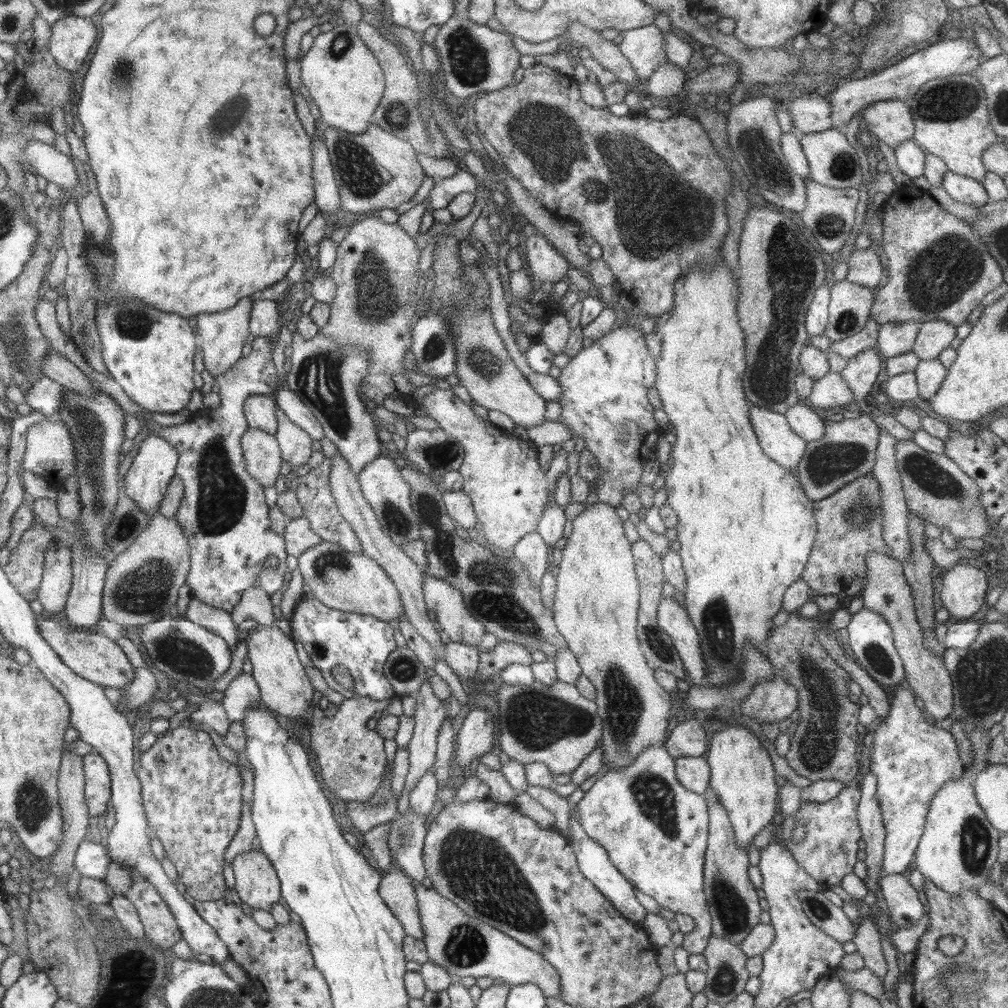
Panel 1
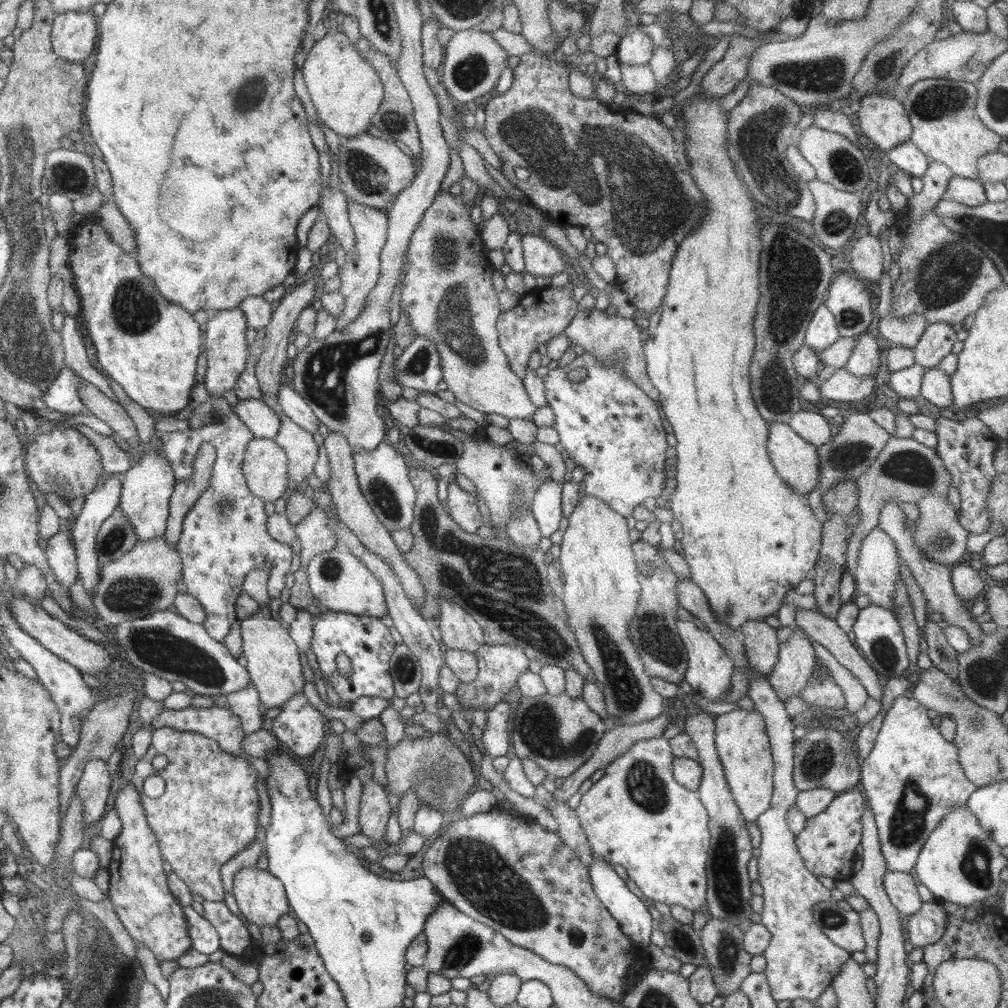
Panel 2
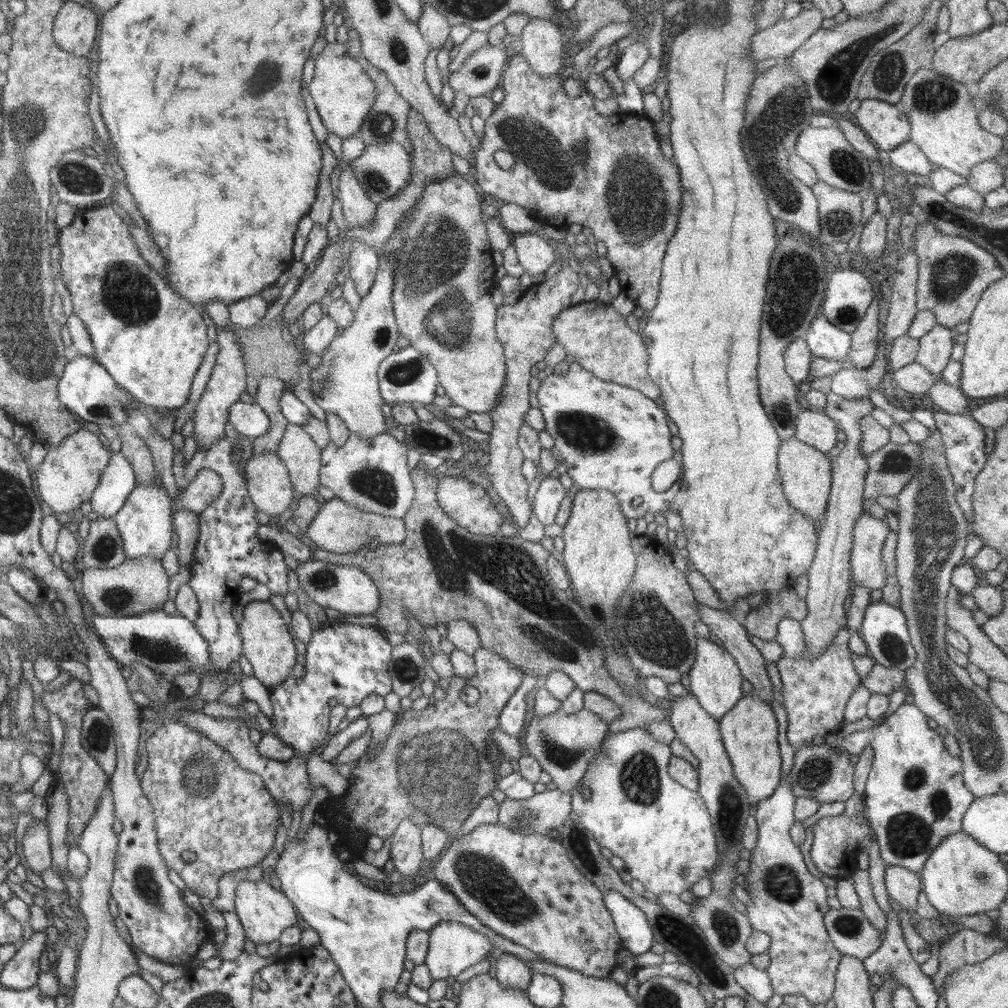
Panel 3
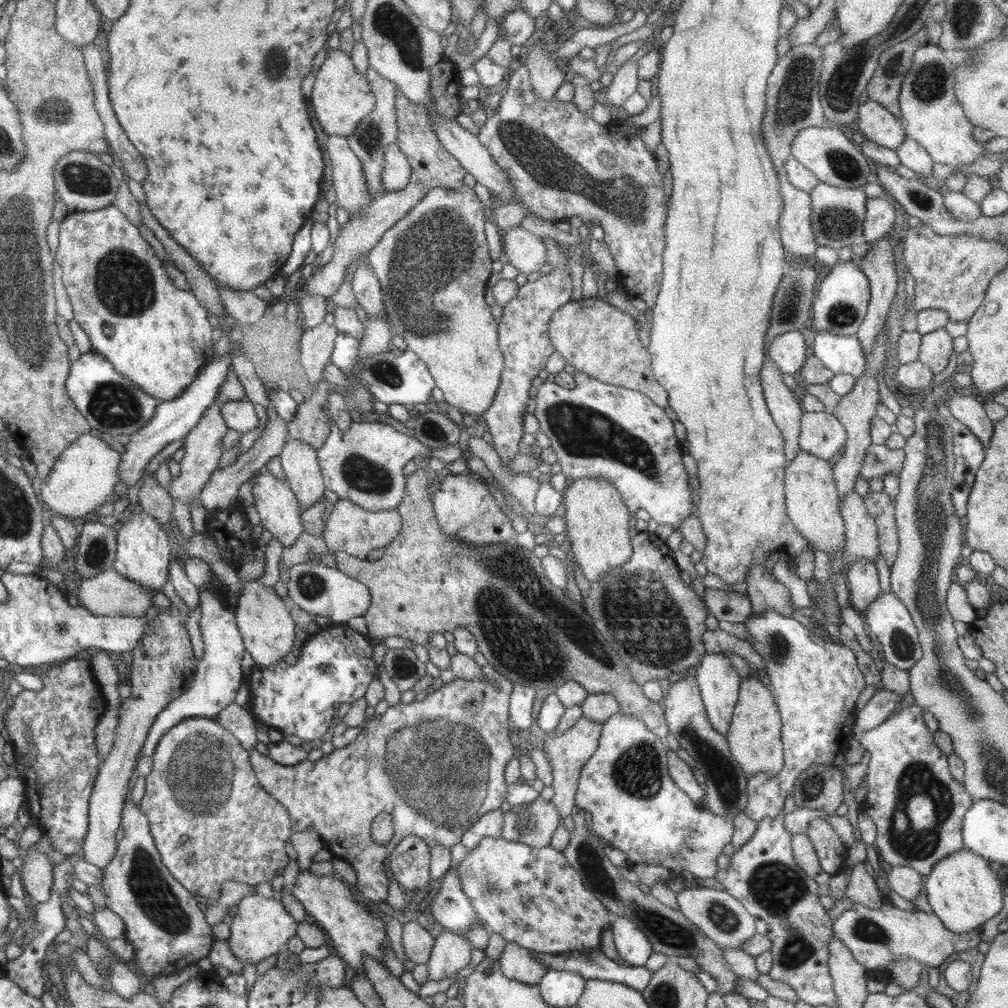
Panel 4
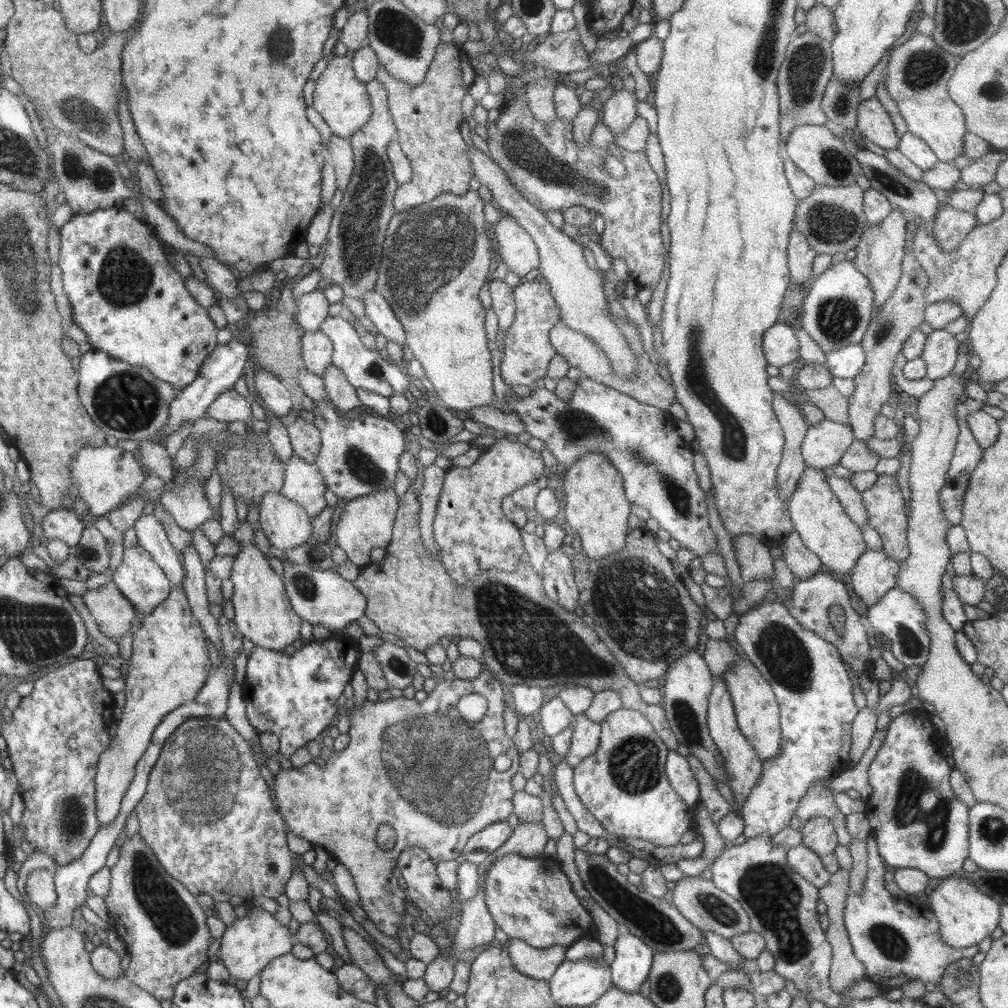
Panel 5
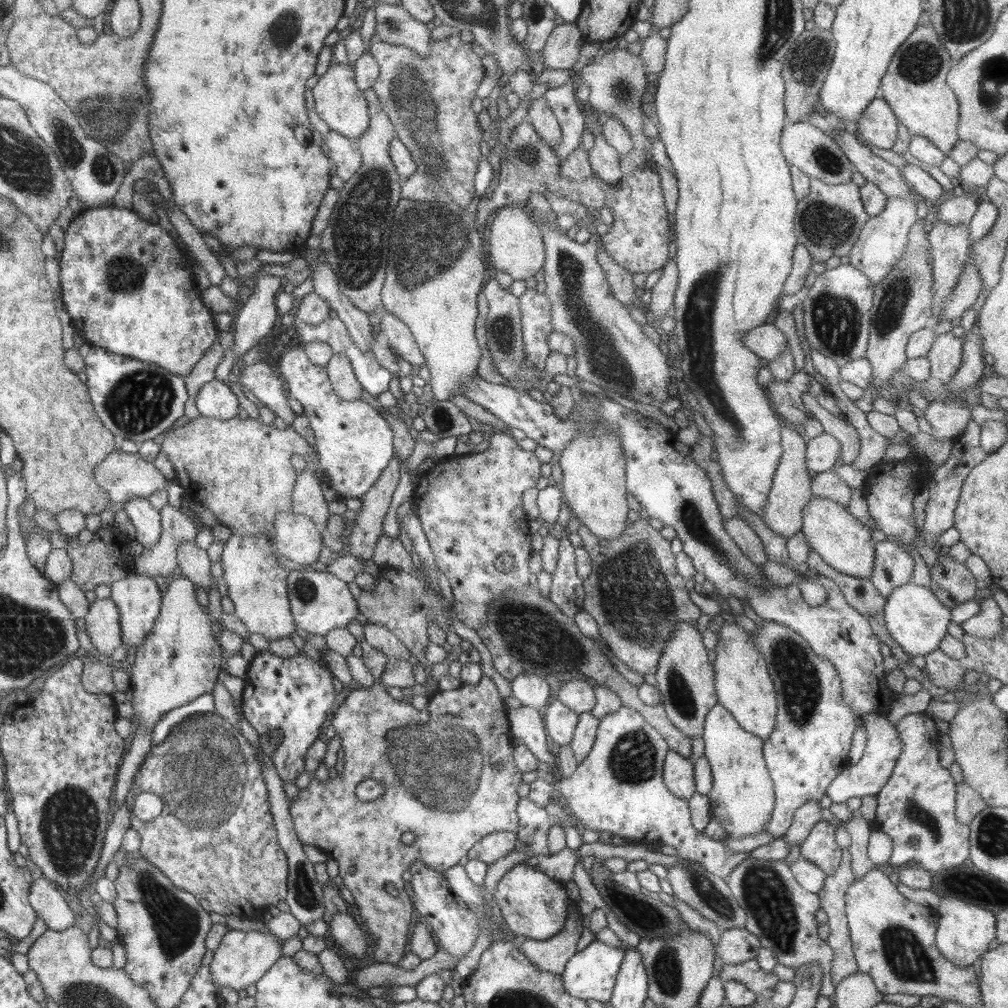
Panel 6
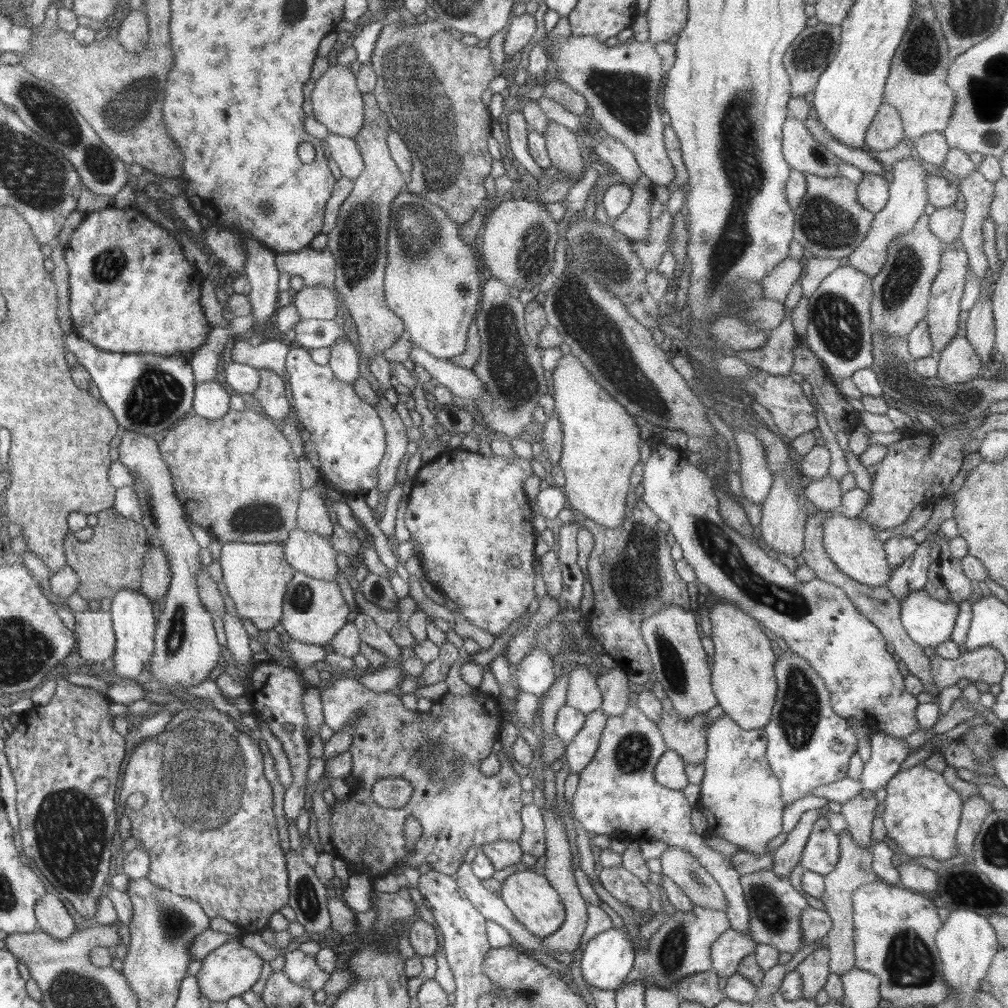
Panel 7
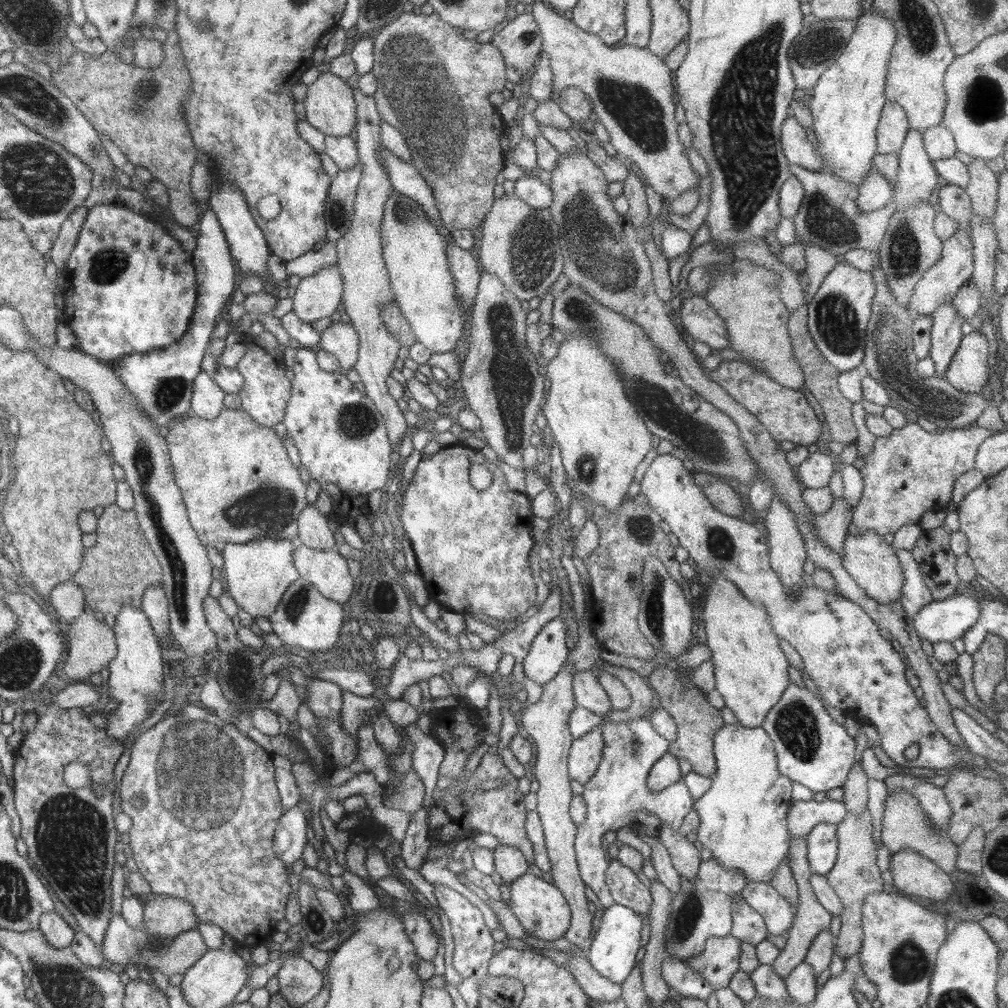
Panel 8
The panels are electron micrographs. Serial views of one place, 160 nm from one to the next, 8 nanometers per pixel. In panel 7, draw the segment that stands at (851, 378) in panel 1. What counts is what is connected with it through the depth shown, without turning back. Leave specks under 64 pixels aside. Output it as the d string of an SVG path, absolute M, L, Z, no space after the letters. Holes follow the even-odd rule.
M912 157L903 158L890 167L888 172L888 201L884 208L881 208L880 212L874 215L872 226L866 238L856 247L854 252L849 254L850 265L856 270L871 278L882 270L888 256L887 244L901 234L911 231L919 216L924 213L924 207L929 204L928 196L926 196L926 181L930 173L925 165L915 161Z

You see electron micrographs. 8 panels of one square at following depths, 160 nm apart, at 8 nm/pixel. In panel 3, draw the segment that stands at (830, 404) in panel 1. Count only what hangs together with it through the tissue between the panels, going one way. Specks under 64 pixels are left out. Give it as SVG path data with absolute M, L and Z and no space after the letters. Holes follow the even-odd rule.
M888 344L878 348L873 363L866 369L852 366L833 374L831 392L849 399L868 396L869 390L877 388L885 376L886 350L888 351Z

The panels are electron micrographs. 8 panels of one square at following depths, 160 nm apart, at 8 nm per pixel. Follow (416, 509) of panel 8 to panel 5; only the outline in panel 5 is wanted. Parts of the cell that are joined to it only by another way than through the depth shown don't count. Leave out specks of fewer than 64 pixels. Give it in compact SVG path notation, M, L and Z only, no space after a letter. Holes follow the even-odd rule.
M505 435L495 436L495 442L481 453L470 467L451 466L445 471L443 486L437 503L437 513L434 517L434 539L438 544L440 561L452 581L464 587L464 584L476 579L486 571L504 571L514 573L520 558L525 554L520 532L506 515L502 513L502 498L526 486L536 483L546 467L540 451L532 450L526 443L510 441Z

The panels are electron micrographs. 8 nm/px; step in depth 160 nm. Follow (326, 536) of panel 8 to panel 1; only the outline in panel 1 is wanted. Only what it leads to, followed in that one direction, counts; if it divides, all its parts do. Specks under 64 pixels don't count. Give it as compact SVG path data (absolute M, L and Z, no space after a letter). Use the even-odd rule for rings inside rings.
M277 407L275 413L277 418L275 437L283 460L291 464L294 473L300 466L308 462L313 453L313 438L299 426L296 426L280 407Z

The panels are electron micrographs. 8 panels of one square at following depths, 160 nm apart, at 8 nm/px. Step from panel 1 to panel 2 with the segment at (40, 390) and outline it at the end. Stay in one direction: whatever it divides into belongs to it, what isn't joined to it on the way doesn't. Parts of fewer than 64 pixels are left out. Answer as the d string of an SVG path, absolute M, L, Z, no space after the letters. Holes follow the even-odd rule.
M65 366L53 379L42 399L50 410L56 410L56 412L62 412L62 414L87 413L88 410L79 393L80 383L81 376Z

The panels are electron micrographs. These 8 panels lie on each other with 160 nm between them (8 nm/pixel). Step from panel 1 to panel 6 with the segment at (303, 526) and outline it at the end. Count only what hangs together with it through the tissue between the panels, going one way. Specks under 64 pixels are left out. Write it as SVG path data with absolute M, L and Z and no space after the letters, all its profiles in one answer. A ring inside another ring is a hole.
M394 453L378 480L360 499L362 508L354 520L350 534L350 554L363 560L371 560L380 536L384 535L384 516L390 508L392 494L400 478L398 453Z

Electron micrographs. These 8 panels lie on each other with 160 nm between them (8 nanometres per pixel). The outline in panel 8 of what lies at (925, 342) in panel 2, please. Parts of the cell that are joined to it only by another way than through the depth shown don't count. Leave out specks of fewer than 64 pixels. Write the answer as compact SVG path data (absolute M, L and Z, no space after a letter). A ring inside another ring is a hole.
M981 332L966 334L952 357L945 379L962 392L982 393L989 374L987 338Z

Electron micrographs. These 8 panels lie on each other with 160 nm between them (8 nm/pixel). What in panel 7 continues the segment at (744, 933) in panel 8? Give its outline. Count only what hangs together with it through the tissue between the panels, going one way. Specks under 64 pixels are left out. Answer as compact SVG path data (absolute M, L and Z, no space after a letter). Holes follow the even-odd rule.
M628 705L622 716L608 716L606 726L603 728L598 750L584 770L579 772L577 789L571 802L574 816L586 832L594 834L606 834L612 840L624 842L649 841L651 838L661 840L667 846L677 846L693 854L697 861L716 879L720 888L724 891L728 906L726 916L729 918L731 928L740 932L749 933L750 911L744 898L743 888L740 882L741 874L732 866L729 857L714 851L706 845L705 835L696 834L691 823L691 815L694 808L688 805L683 790L672 790L656 782L654 769L667 746L655 722L652 722L638 707Z

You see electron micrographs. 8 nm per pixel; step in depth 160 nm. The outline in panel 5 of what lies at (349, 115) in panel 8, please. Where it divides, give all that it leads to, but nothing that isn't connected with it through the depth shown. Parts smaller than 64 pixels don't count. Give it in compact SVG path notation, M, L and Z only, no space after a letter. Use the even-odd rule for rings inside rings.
M346 56L332 57L324 73L315 81L316 89L314 90L314 104L312 104L312 107L326 121L332 134L346 140L350 140L356 131L362 129L372 115L372 104L366 91L366 84L360 83L355 78L352 64L353 61Z

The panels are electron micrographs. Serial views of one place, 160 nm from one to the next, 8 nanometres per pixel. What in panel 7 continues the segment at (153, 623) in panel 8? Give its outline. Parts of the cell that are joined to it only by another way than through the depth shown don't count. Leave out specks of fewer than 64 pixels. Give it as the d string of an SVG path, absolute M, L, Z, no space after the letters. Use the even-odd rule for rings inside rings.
M159 547L148 548L148 553L144 555L144 565L142 565L142 581L140 581L140 593L152 601L158 601L168 591L172 580L172 571L168 565L168 559L164 551Z

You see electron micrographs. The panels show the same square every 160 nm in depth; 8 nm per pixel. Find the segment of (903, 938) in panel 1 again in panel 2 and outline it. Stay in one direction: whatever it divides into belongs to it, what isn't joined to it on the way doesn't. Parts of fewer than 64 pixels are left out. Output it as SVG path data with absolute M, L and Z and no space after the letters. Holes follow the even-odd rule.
M923 902L916 914L904 919L913 948L923 948L940 940L947 925L947 912L938 902Z

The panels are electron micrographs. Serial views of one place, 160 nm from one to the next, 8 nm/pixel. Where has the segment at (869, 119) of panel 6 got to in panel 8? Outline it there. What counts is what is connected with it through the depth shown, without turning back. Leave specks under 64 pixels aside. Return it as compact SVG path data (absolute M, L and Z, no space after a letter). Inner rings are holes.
M886 101L876 128L878 154L898 153L905 141L910 126L902 106Z

